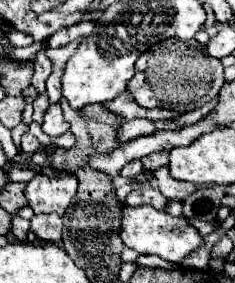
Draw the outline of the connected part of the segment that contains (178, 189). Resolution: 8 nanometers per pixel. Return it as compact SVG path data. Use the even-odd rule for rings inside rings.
M162 166L154 172L156 180L158 180L158 188L160 192L170 198L170 200L184 200L188 198L192 192L196 192L196 186L194 184L188 184L188 182L180 182L180 180L172 180L170 172L168 172L168 166Z

